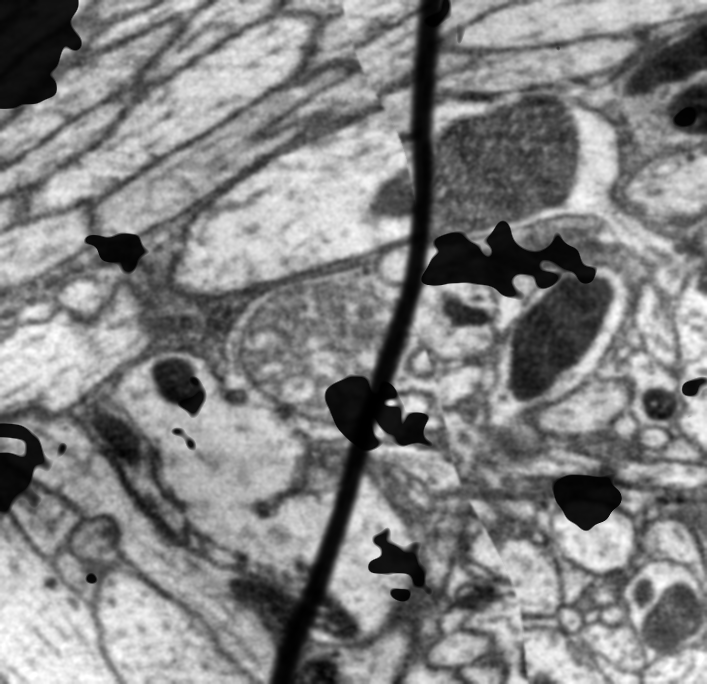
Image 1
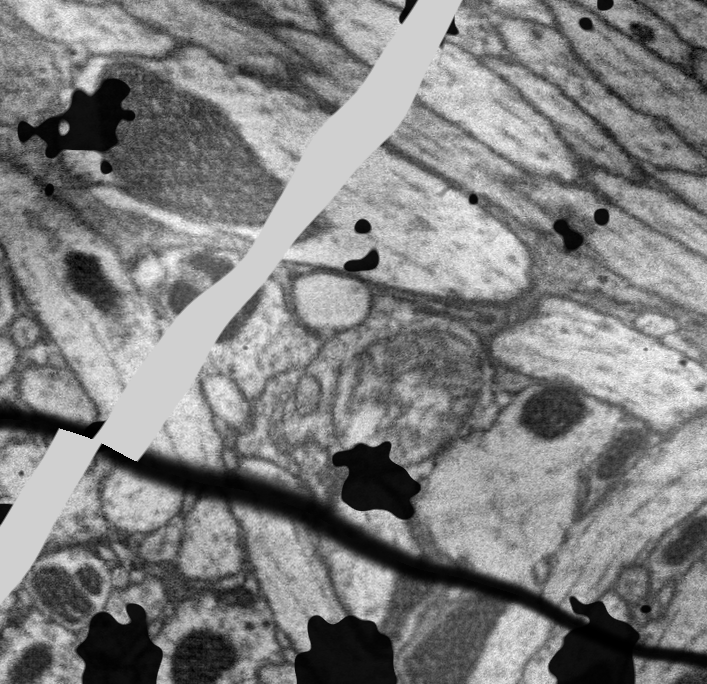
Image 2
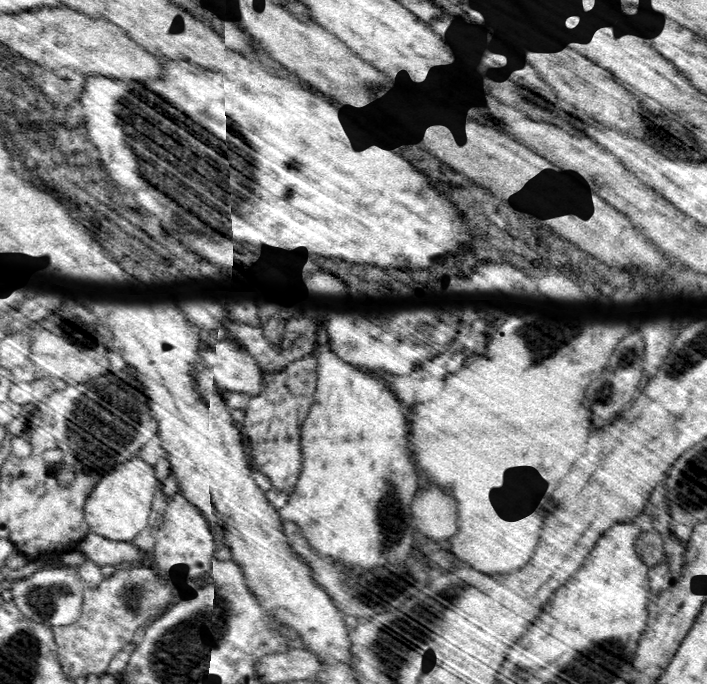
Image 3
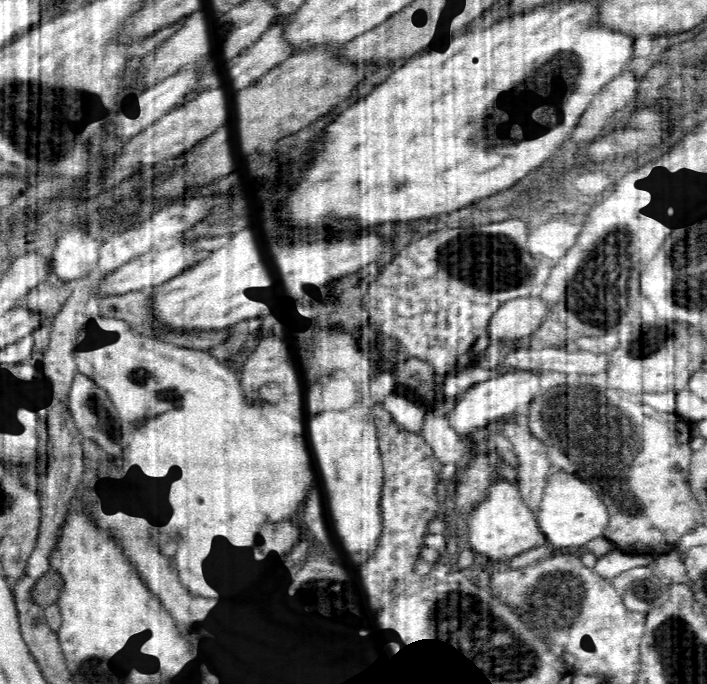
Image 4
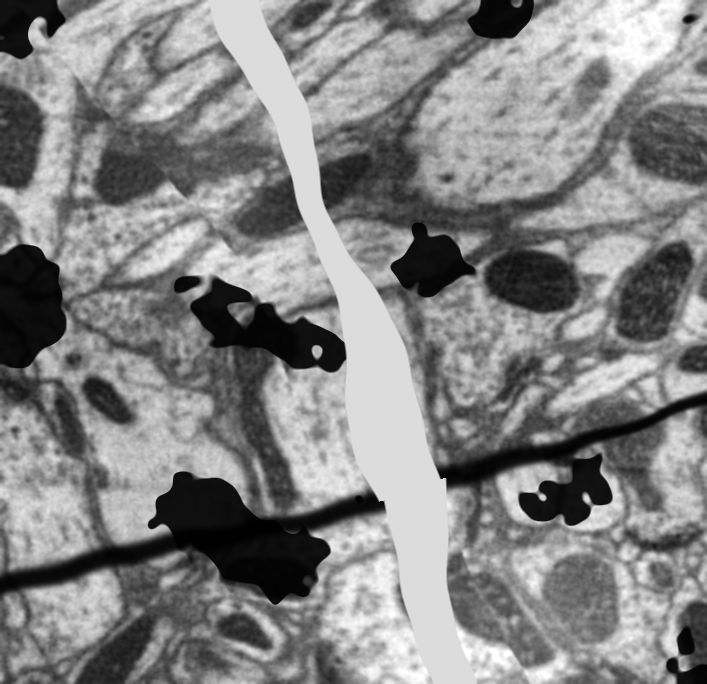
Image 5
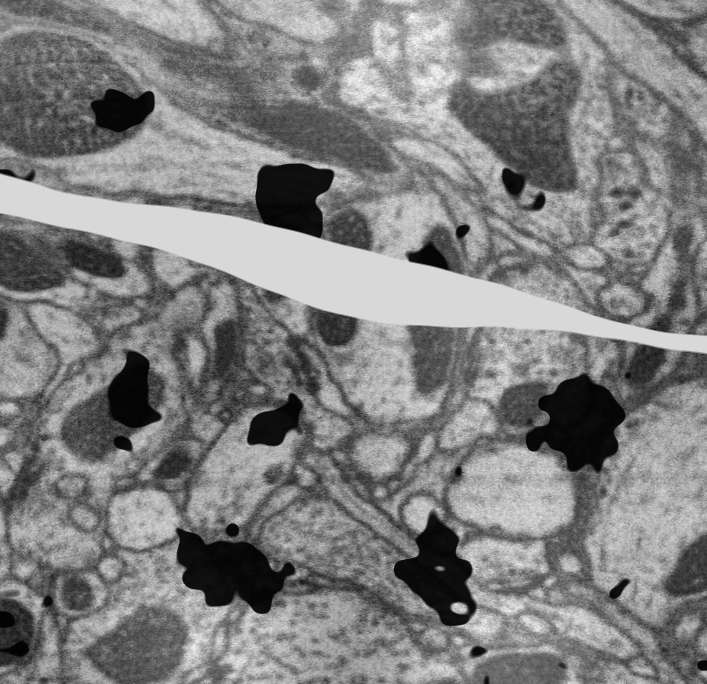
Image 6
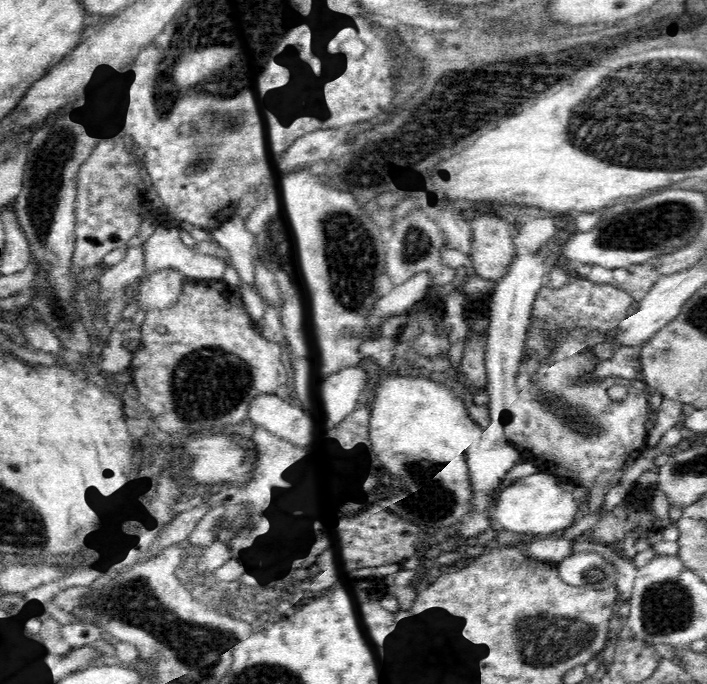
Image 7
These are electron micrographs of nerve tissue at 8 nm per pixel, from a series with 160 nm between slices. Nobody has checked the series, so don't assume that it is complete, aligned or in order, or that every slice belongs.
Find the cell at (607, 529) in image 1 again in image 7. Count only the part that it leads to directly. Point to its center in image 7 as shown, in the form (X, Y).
(535, 504)

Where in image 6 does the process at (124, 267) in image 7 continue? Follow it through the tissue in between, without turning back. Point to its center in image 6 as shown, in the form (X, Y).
(619, 301)

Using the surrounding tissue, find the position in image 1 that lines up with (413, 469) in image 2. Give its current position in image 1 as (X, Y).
(311, 414)

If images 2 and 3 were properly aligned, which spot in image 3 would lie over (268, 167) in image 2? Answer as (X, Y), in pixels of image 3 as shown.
(288, 183)

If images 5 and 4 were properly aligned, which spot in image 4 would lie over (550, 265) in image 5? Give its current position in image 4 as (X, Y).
(503, 243)

